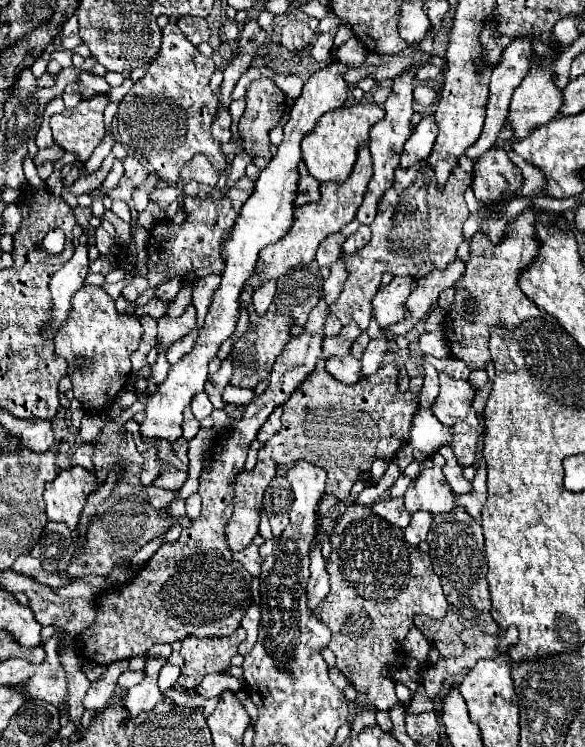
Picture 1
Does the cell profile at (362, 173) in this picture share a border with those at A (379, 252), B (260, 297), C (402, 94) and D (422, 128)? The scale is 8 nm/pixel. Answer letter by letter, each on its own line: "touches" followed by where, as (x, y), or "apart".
A: apart
B: touches (263, 283)
C: touches (369, 179)
D: apart

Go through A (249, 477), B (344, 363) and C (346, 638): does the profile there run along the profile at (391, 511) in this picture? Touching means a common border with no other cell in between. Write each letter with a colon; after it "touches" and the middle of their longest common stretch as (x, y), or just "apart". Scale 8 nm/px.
A: apart
B: apart
C: touches (385, 519)

